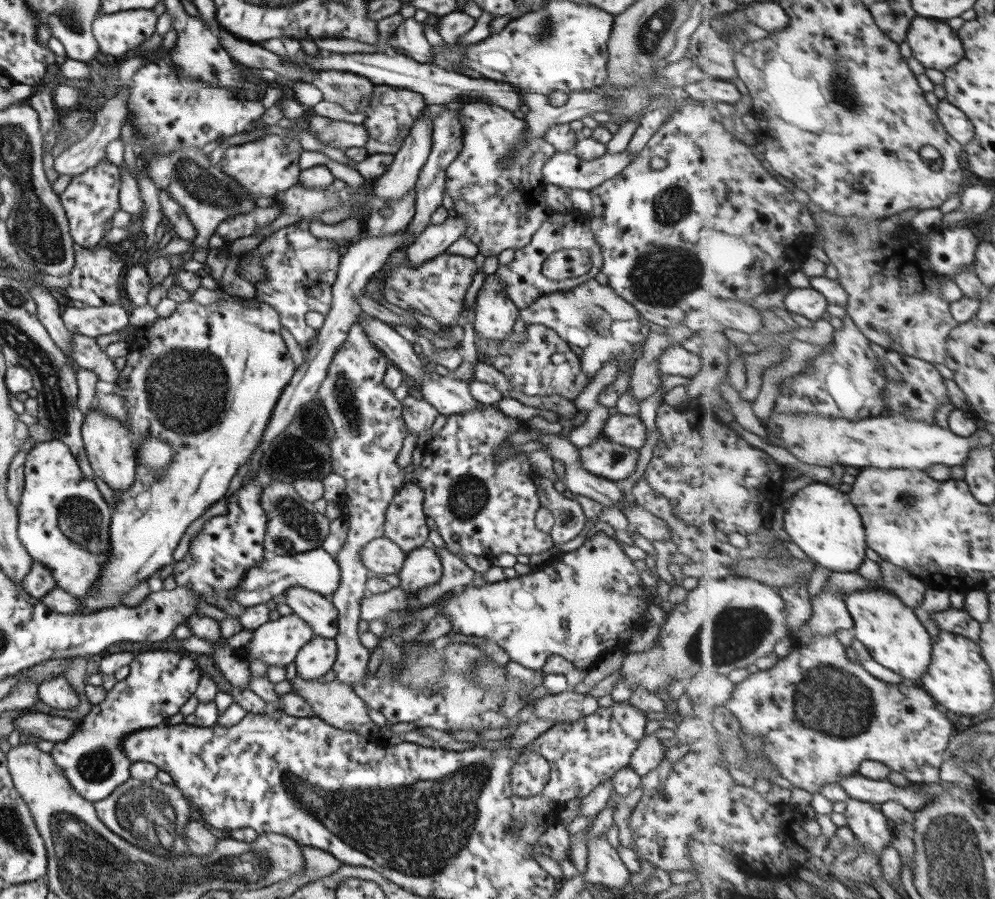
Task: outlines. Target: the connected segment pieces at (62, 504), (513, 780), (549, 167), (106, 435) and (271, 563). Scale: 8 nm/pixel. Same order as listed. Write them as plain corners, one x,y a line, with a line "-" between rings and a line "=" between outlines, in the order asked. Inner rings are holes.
64,441
34,443
24,461
24,488
17,509
17,535
34,562
42,562
51,568
57,587
79,600
87,598
87,593
101,576
101,568
107,562
109,553
111,506
104,500
96,483
88,480
69,446
=
536,750
522,752
511,767
510,786
516,796
536,796
550,780
551,768
548,761
=
625,151
621,154
604,153
592,160
580,159
573,152
557,152
546,160
542,173
548,184
567,190
592,190
614,178
636,156
=
93,405
83,418
81,431
86,456
95,475
100,476
100,480
106,482
112,490
118,490
118,492
130,490
136,476
136,460
133,439
126,430
126,426
116,418
106,416
=
323,548
307,550
285,556
266,556
259,564
254,564
241,579
239,586
231,590
229,598
244,608
266,604
277,600
292,586
300,586
329,598
339,586
339,565
337,560

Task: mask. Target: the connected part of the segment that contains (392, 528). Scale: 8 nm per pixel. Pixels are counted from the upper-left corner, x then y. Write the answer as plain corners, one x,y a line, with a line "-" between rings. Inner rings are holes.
410,481
394,495
386,511
384,537
392,540
406,554
430,544
422,500
424,491

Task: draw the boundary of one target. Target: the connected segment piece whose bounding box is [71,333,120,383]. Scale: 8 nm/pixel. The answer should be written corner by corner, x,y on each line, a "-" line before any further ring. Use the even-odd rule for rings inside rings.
74,333
72,342
73,360
78,363
79,367
96,372
98,380
104,380
104,382
114,383
120,378
120,370
106,355
106,352
98,346
96,338

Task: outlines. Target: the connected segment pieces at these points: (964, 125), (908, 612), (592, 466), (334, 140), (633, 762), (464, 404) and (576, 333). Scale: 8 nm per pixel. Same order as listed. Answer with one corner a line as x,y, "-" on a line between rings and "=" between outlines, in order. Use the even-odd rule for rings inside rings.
941,101
938,108
938,114
948,128
948,133
956,138
961,144
967,145
975,140
976,126
974,121
967,116
963,109
958,108
950,101
=
874,588
853,592
846,600
855,619
854,632
872,652
872,656
880,664
902,674
906,684
920,684
932,666
934,640
924,622
920,622
918,614
898,596
=
603,431
590,446
578,447
578,460
582,468
617,483
635,472
638,455
638,449
606,440
=
313,115
308,121
309,131
324,145
346,151
351,147
365,148
369,140
368,130
363,124
334,121
=
655,734
643,736
636,750
632,752
629,767
638,774
646,776
650,770
654,770
660,764
662,758
671,752
673,743
657,738
=
364,312
358,314
356,323
364,327
368,339
389,358
392,364
406,374
408,381
412,383
412,387
420,388
422,399
438,408
439,414
447,417
450,414
464,414
464,412
472,412
474,408
478,408
478,404
481,404
470,394
469,383
456,380
452,375
442,376
436,373
426,365
426,360
422,356
416,355
413,345
407,342
396,329
=
595,278
564,291
550,288
544,296
519,309
519,316
524,324
544,324
564,339
574,355
580,358
582,372
590,381
606,362
610,362
610,358
616,358
619,372
633,370
632,356
643,348
650,332
655,330
653,324
646,321
628,301

